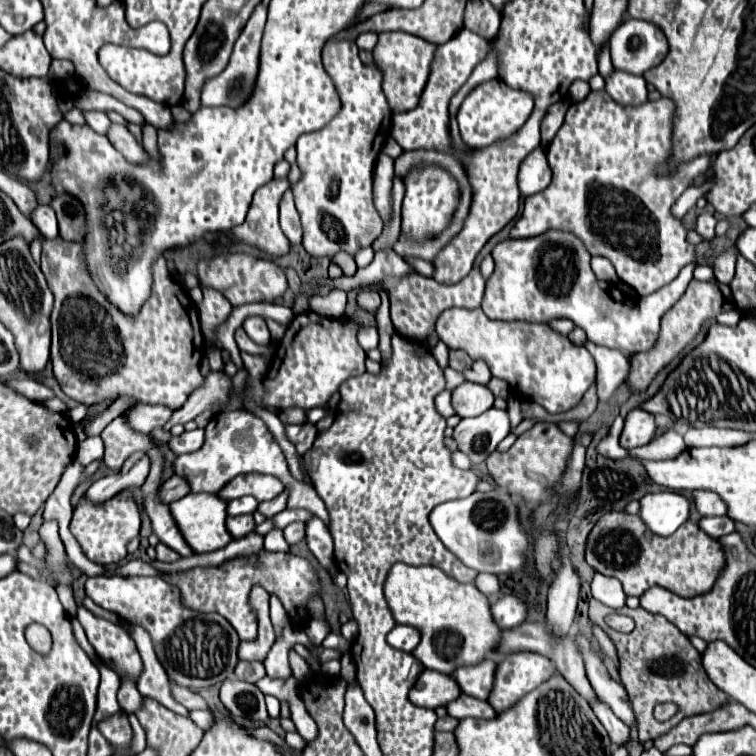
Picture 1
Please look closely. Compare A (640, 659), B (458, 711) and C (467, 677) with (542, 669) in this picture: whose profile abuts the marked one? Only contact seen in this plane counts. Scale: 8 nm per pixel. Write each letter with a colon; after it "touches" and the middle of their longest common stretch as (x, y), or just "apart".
A: apart
B: touches (492, 706)
C: touches (493, 680)

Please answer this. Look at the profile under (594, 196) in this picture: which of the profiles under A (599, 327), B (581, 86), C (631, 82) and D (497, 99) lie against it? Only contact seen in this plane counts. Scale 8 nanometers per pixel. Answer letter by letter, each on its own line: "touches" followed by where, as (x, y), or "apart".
A: touches (559, 229)
B: touches (582, 99)
C: touches (623, 105)
D: apart

